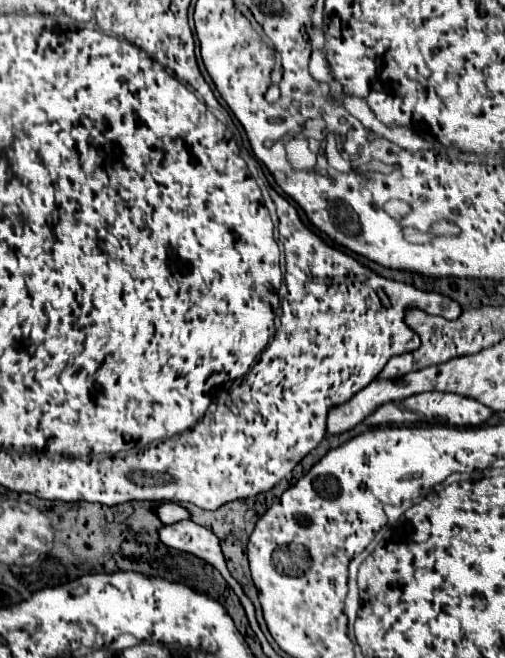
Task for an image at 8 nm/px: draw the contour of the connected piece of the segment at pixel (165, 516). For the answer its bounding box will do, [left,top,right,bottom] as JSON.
[156,503,190,525]

